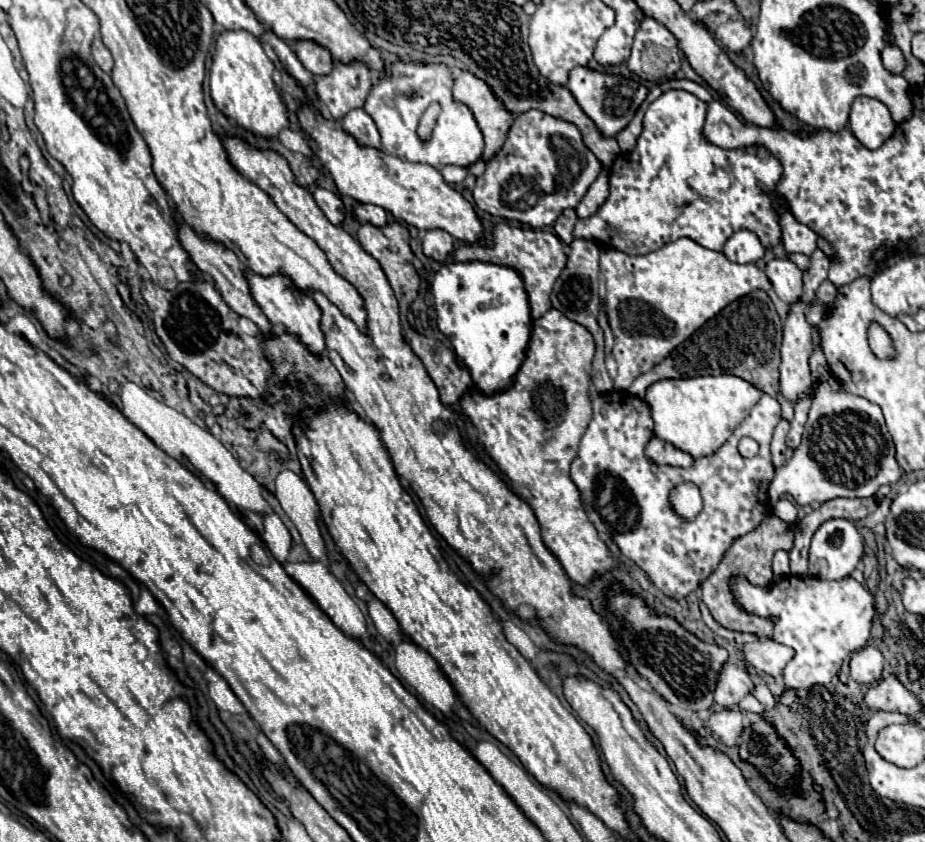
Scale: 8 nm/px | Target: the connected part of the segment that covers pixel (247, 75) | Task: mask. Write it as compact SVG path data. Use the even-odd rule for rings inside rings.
M225 30L217 38L211 66L211 98L215 106L237 122L239 128L263 136L277 138L289 128L289 110L273 80L275 64L263 50L263 44L247 30Z

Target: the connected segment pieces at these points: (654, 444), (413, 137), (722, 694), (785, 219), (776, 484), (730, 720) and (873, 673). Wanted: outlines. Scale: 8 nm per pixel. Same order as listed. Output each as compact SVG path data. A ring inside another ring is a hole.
M655 436L649 440L649 444L647 444L647 448L645 448L645 454L647 454L649 462L659 464L659 466L669 464L669 466L689 468L689 466L693 466L693 462L695 462L691 454L687 454L687 452L675 448L673 444L669 444L669 442L661 440L661 438L655 438Z
M395 62L391 72L371 88L363 110L375 120L383 150L391 156L397 156L407 162L423 162L433 168L443 168L447 164L455 166L471 166L471 162L479 160L483 154L483 134L467 106L455 102L451 98L451 74L445 64L411 64L411 62ZM431 102L441 104L441 114L433 128L433 134L427 142L417 136L419 120L425 108Z
M727 662L723 674L719 676L719 686L715 690L715 702L723 708L735 708L747 694L753 692L753 680L743 666Z
M781 210L781 226L783 226L783 246L789 254L799 252L805 256L811 256L817 250L817 234L795 222L795 218L791 218L791 212L783 212Z
M813 330L815 354L811 356L813 376L813 404L809 420L805 424L803 442L793 450L793 458L787 460L769 484L769 506L773 508L781 494L791 494L799 506L811 502L827 502L833 498L869 498L883 484L893 484L901 476L901 468L895 460L895 446L885 428L881 408L865 398L853 396L841 390L839 380L831 374L823 350L819 346L817 330Z
M721 710L711 714L709 718L709 728L713 732L713 738L725 746L737 744L741 738L745 726L743 726L743 714L737 710Z
M865 646L851 654L851 678L861 684L871 684L881 678L883 672L883 656L875 646Z

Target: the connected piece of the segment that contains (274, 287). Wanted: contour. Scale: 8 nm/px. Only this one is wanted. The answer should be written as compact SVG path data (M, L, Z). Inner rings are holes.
M251 272L245 274L251 286L251 294L255 302L261 306L261 310L265 312L265 316L269 318L269 322L273 326L281 326L287 334L293 334L301 344L307 346L309 354L321 358L327 352L327 346L325 346L325 334L321 330L321 308L315 304L315 300L309 294L295 290L291 282L281 274L275 274L271 278L259 278L257 274Z

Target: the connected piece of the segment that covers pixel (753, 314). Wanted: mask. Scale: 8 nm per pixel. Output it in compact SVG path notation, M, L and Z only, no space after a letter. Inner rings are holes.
M755 290L743 300L725 306L715 318L703 324L691 338L687 338L679 352L691 362L699 376L733 374L739 376L765 394L777 398L783 406L789 404L779 394L779 348L781 348L781 320L767 292Z

